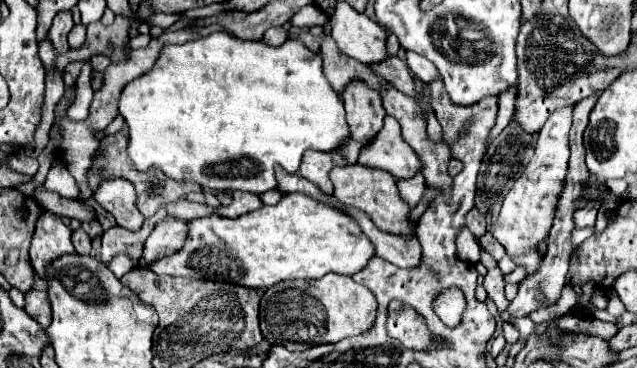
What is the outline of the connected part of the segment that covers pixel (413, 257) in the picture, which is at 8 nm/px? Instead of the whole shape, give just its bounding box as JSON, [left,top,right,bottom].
[350,210,420,268]

